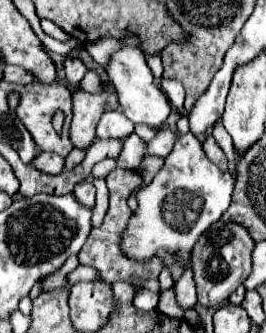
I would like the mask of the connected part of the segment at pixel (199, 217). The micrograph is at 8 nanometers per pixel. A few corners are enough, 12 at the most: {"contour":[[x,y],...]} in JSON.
{"contour":[[180,136],[136,194],[122,252],[176,282],[234,178]]}

